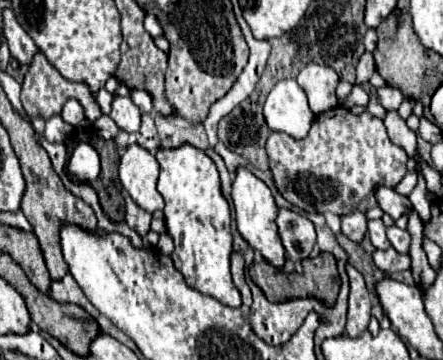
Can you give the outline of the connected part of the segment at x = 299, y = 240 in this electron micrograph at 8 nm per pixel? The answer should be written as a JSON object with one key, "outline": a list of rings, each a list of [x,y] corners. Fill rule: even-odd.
{"outline":[[[279,208],[277,216],[279,236],[283,248],[291,260],[305,260],[309,258],[315,246],[315,226],[305,215],[289,209]]]}

